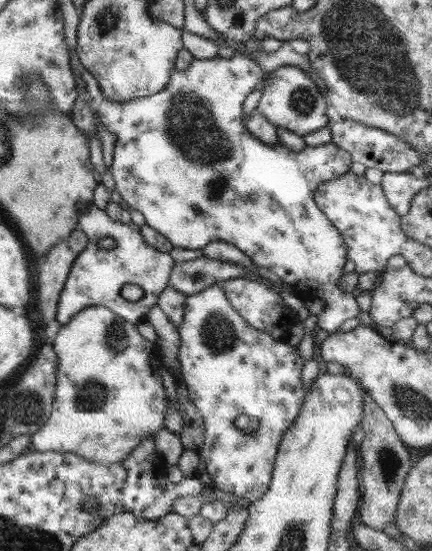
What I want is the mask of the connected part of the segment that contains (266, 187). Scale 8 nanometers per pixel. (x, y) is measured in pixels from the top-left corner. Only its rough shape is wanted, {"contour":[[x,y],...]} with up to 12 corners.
{"contour":[[194,59],[101,103],[122,202],[175,248],[232,244],[373,324],[316,187],[350,171],[245,127],[265,71]]}

